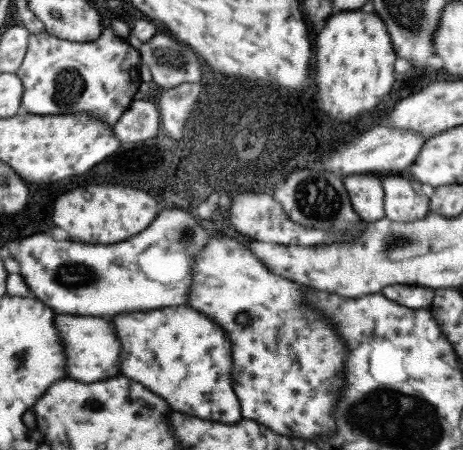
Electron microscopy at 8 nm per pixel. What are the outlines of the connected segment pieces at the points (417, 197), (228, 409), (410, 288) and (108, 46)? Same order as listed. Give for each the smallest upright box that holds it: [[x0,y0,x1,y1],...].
[[383,176,430,222],[113,306,243,424],[380,284,434,310],[18,24,142,126]]

